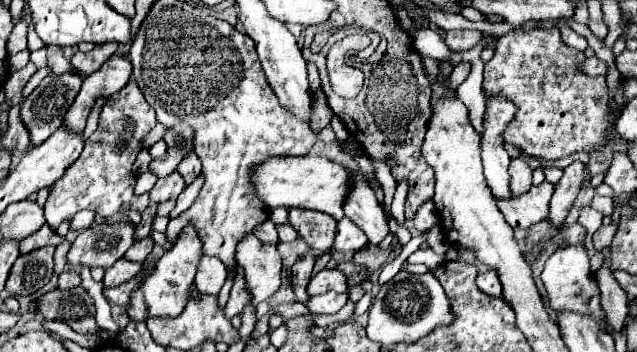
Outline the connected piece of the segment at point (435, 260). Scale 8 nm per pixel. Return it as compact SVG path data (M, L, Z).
M431 248L418 249L408 257L410 264L424 264L429 269L435 269L445 261L444 256L435 256Z

